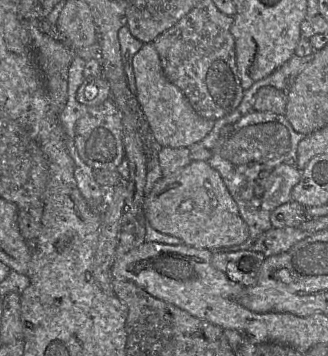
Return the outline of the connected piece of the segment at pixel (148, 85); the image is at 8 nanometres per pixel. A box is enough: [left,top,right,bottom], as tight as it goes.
[132,42,215,148]

